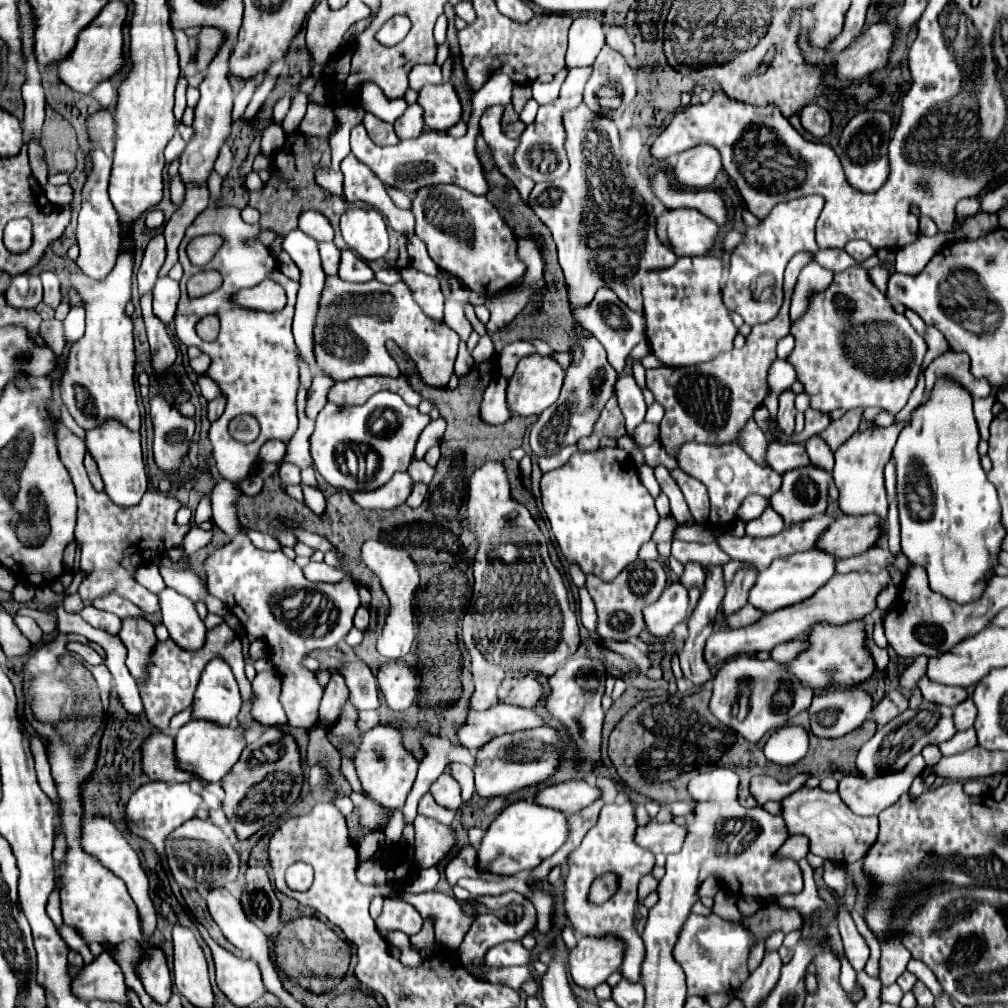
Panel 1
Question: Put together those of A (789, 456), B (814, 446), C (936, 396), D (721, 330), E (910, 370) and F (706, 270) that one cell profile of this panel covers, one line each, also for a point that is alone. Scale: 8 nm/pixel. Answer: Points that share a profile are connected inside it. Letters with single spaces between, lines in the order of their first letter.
A
B
C
D F
E

